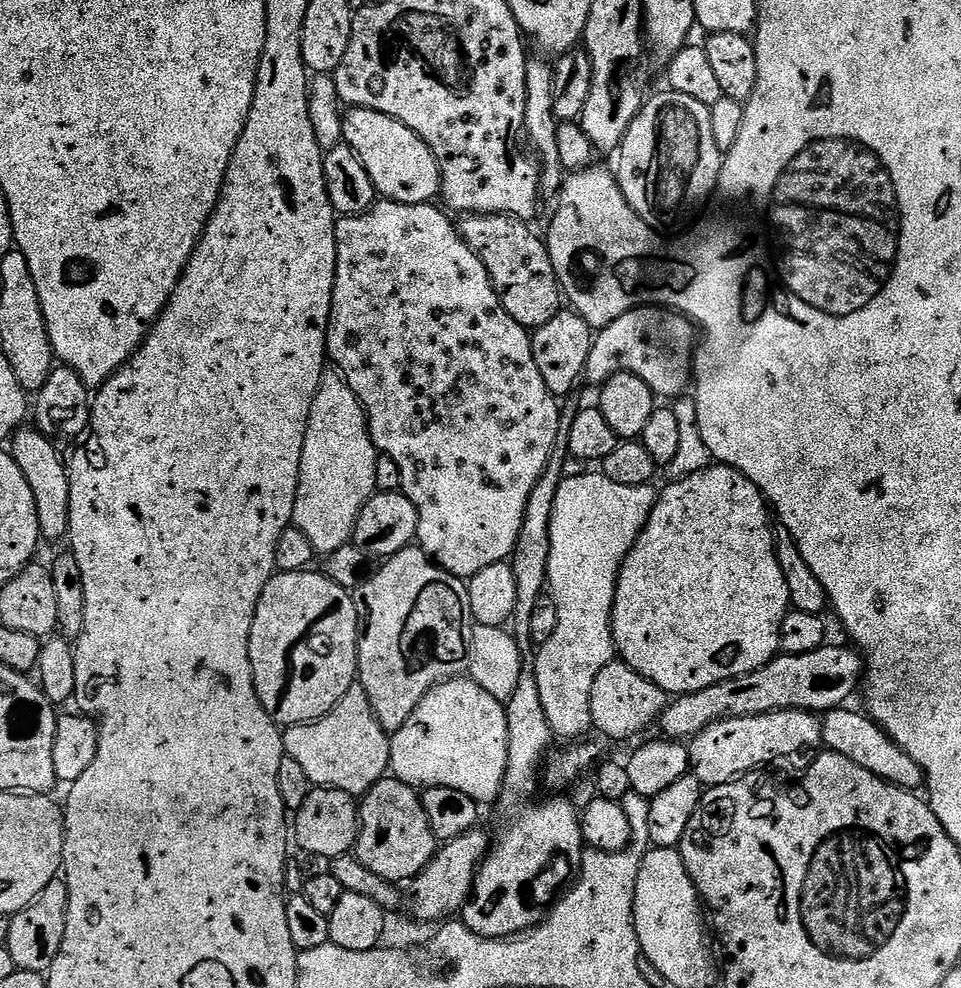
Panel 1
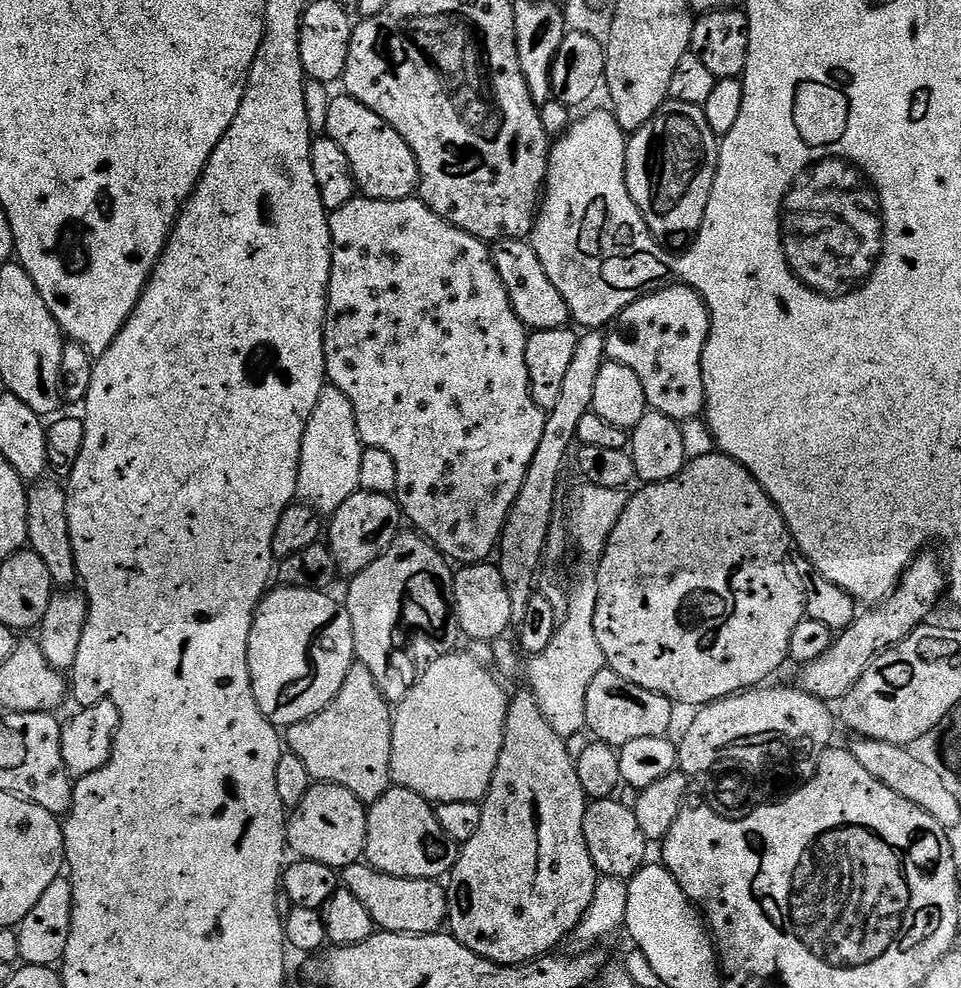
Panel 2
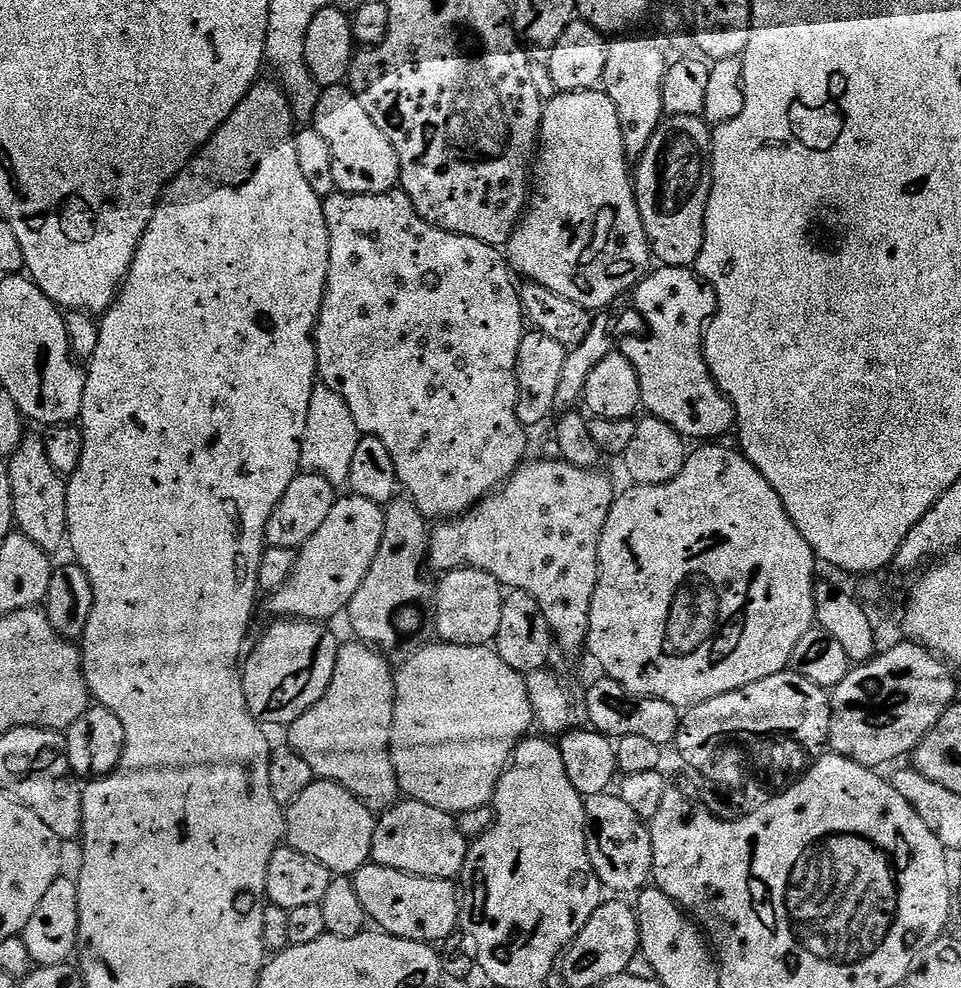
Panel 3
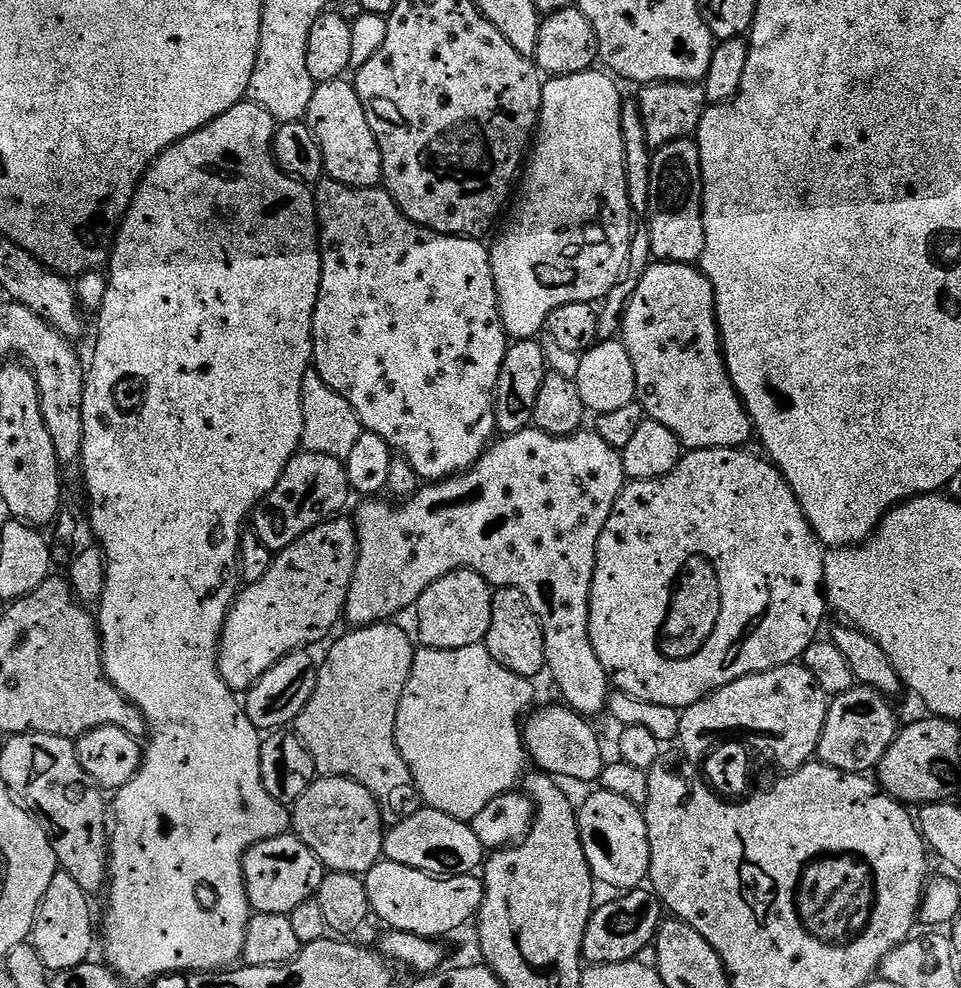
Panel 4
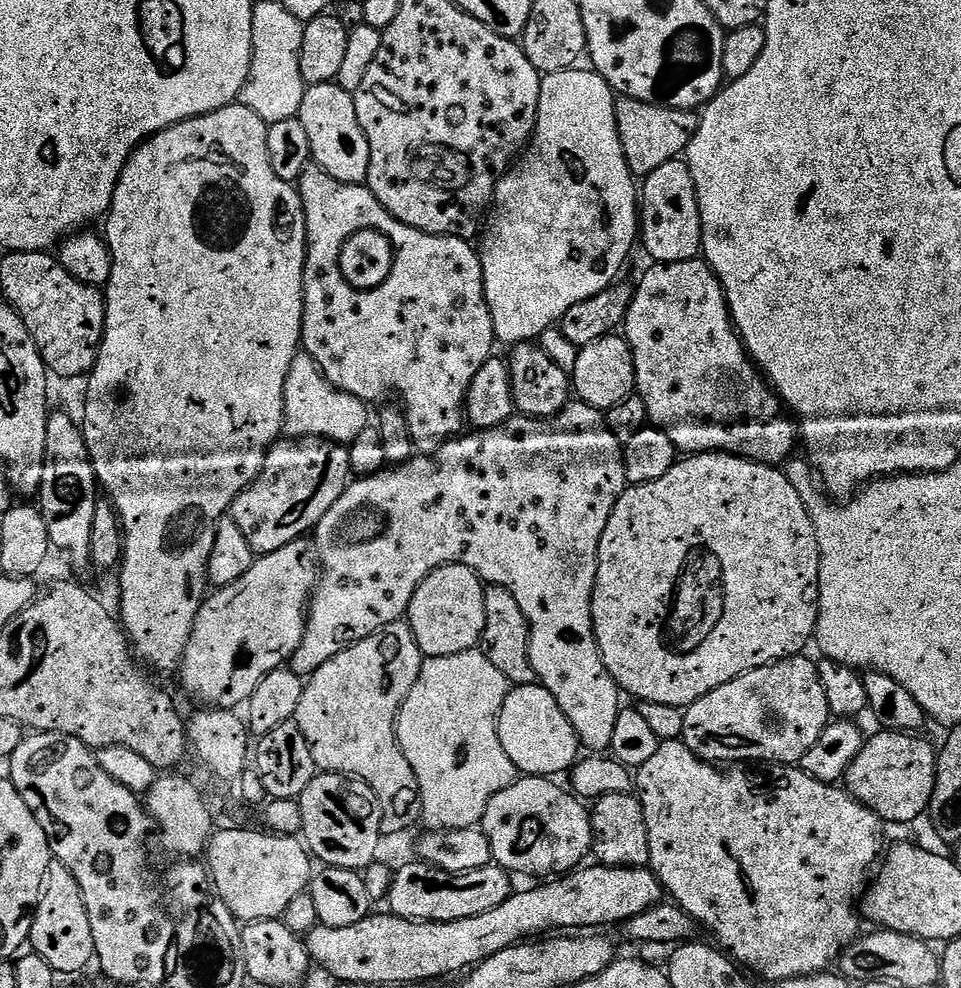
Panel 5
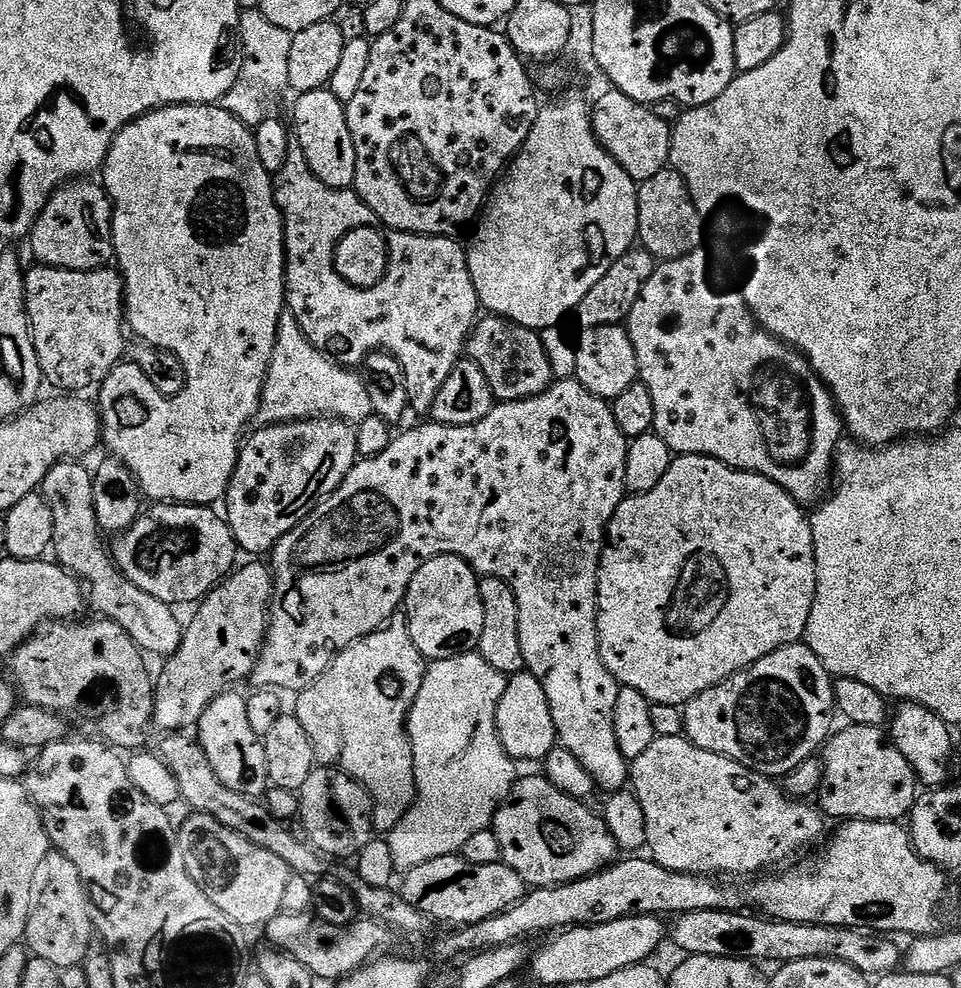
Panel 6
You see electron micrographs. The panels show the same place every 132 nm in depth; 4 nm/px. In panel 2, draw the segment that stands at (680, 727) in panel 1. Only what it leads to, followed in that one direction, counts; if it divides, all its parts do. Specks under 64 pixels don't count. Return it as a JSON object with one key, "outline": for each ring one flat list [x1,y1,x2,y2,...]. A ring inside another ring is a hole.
{"outline":[[932,550,921,551,902,574,900,584,888,597,864,610,868,612,861,611,856,621,833,639,826,654,814,658,814,662,802,665,799,669,799,687,814,698,825,702,843,700,845,694,854,686,854,682,858,682,858,678,866,674,866,666,870,666,874,657,888,648,893,648,898,642,905,640,915,628,921,627,927,621,924,619,935,610,936,603,939,602,940,596,942,600,945,592,945,565,936,561]]}

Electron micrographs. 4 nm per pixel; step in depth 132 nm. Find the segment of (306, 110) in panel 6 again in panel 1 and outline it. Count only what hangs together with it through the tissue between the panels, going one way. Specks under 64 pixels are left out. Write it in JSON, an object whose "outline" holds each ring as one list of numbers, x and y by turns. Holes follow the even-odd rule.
{"outline":[[349,107,343,113,343,117,343,143,354,150,354,154,362,162,373,188,383,199,392,200,395,204,427,204,440,196,440,164,426,144,406,125,378,110,369,108]]}

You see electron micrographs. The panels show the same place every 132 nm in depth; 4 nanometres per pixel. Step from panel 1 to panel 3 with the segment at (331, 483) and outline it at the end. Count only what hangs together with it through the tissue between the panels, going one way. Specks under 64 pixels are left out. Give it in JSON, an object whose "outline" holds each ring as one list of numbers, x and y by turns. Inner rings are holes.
{"outline":[[317,386,310,394,310,414,306,418,306,434,300,447,300,463,307,471,326,478,333,486,347,485,350,462,361,435,354,414,350,414,350,406,342,402,342,397,334,394,334,390]]}

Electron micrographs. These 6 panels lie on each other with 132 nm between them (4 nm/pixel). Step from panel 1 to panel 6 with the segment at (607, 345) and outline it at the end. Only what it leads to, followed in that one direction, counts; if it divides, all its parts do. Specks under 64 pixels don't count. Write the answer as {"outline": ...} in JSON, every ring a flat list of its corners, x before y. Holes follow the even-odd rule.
{"outline":[[697,250,682,258,657,263,650,282,642,286,642,294,638,294,638,302,634,302,634,310,630,310,626,321,630,342,634,342,634,354,638,358,639,383,645,384,650,390,650,398,654,398,654,431,662,438,662,442,666,442,666,446,670,446,674,454,709,456,731,468,743,472,757,472,778,482,778,486,782,486,782,490,790,493,801,506,809,506,808,504,812,503,815,505,823,501,829,491,828,476,830,480,834,472,836,449,840,447,842,439,842,417,836,406,836,400,832,397,832,391,820,381,819,374,812,369,810,362,801,352,761,328,744,301,743,291,736,289,735,292,724,281,724,276,716,269,711,254,704,251]]}

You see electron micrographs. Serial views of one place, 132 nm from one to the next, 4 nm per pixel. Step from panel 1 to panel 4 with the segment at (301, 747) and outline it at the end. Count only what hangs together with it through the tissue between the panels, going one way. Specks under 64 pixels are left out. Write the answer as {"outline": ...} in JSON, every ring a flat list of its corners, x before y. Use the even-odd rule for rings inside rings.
{"outline":[[396,622,365,624,348,631,352,632,346,633,329,650,324,665,319,665,316,685,306,706,296,715,294,731,314,758,314,766,321,777,344,776,370,790,380,807,381,821,391,826,410,818,422,807,414,774,410,774,410,766,406,766,396,745,396,719,402,702,402,690,406,690,412,669,413,637,408,637]]}

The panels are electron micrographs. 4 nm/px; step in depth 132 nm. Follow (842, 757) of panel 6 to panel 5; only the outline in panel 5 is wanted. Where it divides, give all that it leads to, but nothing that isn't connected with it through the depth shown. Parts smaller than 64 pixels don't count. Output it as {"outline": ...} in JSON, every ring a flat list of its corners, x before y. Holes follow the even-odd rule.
{"outline":[[880,730,877,736,869,735,865,739,858,758,854,758,854,762,848,768,846,791,889,825,912,824,920,815,928,812,936,785,937,757,937,745,923,740,920,734,909,734,904,730]]}

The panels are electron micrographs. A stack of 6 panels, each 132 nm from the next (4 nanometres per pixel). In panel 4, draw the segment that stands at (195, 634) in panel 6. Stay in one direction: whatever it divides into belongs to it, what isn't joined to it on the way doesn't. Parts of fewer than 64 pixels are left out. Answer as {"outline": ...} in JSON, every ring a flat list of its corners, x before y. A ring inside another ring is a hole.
{"outline":[[333,518,314,526,306,534,299,536,290,546,286,546,272,558,266,578,241,587,232,608,224,620,220,635,220,645,216,648,216,665,226,686,237,694,247,693,284,656,299,652,304,644,316,644,332,632,336,623,341,623,350,582,356,569,356,526,351,519]]}

